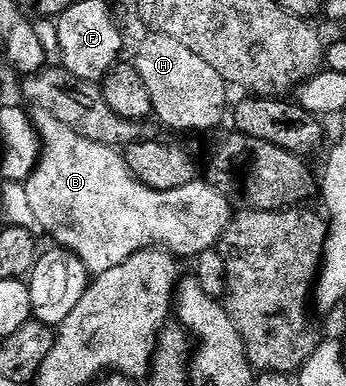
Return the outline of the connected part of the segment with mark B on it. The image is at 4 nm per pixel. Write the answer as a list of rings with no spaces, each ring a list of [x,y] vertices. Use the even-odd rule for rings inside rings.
[[[36,110],[33,115],[33,122],[35,124],[35,132],[39,134],[39,163],[33,169],[33,173],[26,181],[26,196],[28,198],[29,206],[32,208],[33,217],[36,226],[50,233],[56,240],[54,241],[60,248],[68,249],[81,262],[84,263],[92,276],[100,275],[101,273],[109,273],[109,269],[121,265],[121,261],[129,261],[129,257],[133,257],[138,251],[146,251],[152,244],[158,245],[160,248],[166,249],[176,257],[184,257],[183,255],[191,255],[190,257],[198,257],[201,253],[212,250],[218,244],[219,240],[223,238],[223,233],[228,224],[233,218],[233,204],[230,199],[224,197],[216,187],[212,187],[206,181],[196,181],[189,185],[181,185],[181,189],[169,189],[168,191],[154,191],[149,189],[149,185],[145,185],[141,181],[137,181],[137,177],[129,169],[126,158],[116,148],[106,147],[105,145],[97,145],[97,141],[89,141],[86,137],[81,137],[80,134],[75,133],[66,125],[63,125],[53,115]]]

